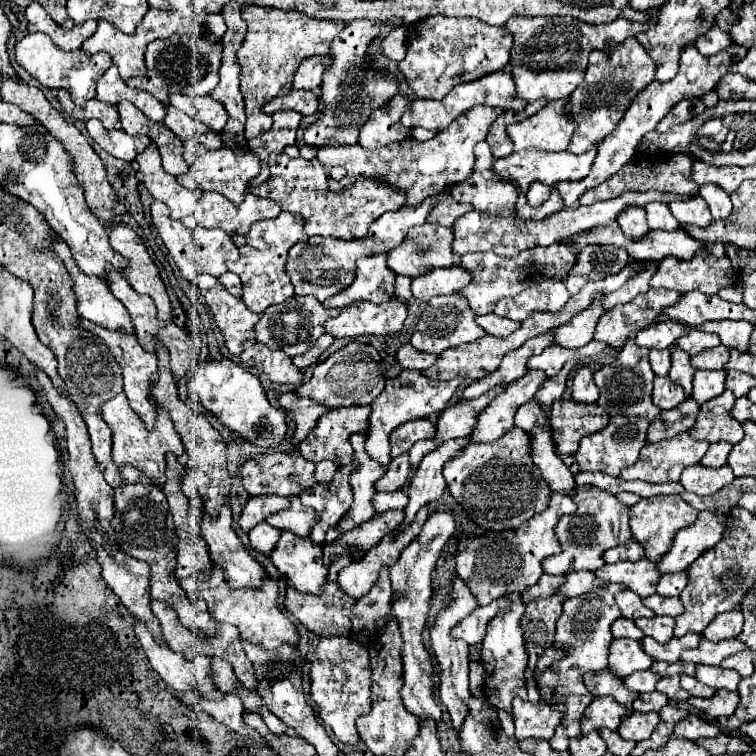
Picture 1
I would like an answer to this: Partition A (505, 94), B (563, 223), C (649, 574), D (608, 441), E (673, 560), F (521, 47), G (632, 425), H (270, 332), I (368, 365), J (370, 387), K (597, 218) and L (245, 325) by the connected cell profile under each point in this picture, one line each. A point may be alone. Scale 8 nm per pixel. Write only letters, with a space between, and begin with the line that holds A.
A
B K
C
D G
E
F
H
I J
L

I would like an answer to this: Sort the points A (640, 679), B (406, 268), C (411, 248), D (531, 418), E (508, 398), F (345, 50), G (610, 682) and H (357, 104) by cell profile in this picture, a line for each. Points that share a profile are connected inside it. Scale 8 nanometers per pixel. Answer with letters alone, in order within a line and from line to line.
A
B C
D
E
F H
G

